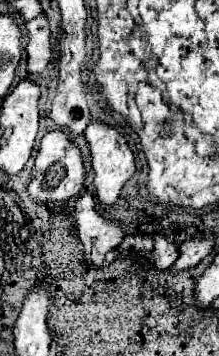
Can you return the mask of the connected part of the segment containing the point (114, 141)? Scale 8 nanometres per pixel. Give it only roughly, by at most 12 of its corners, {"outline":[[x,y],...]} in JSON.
{"outline":[[102,120],[84,130],[96,196],[114,206],[136,172],[124,134]]}

